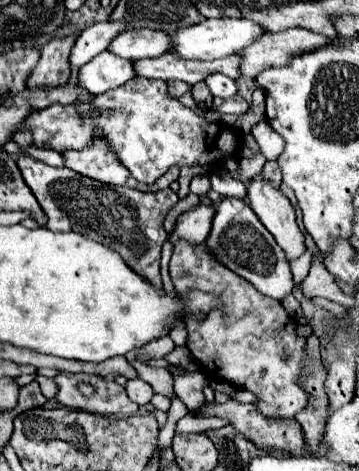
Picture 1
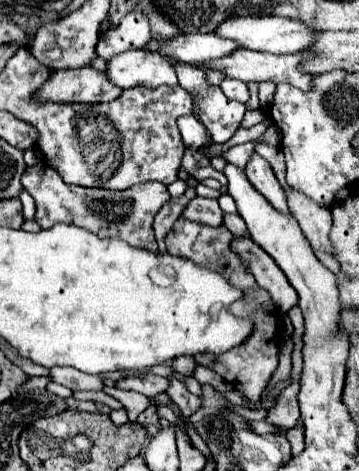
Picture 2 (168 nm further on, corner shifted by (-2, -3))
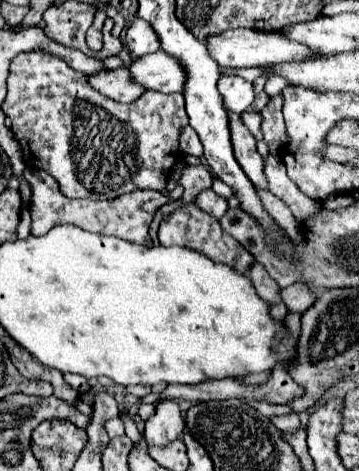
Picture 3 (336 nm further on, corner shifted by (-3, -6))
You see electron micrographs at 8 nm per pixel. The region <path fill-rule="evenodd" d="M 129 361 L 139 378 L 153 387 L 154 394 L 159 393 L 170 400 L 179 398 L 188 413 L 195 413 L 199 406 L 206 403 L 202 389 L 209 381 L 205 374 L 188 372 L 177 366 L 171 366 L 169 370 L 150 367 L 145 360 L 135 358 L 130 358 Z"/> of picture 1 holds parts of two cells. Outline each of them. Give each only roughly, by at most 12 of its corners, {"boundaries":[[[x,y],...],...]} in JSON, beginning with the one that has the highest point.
{"boundaries":[[[129,359],[139,378],[172,400],[177,398],[171,369]],[[170,369],[177,398],[188,413],[206,403],[201,372]]]}

